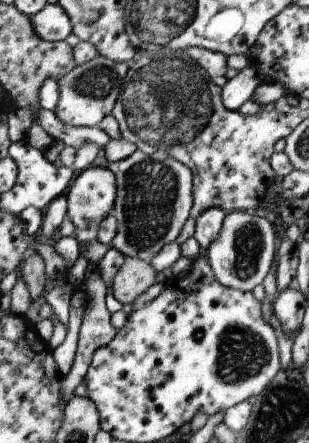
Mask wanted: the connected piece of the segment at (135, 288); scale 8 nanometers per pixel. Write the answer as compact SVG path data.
M124 256L123 263L111 280L111 295L121 304L131 305L140 293L159 279L160 275L149 262Z

